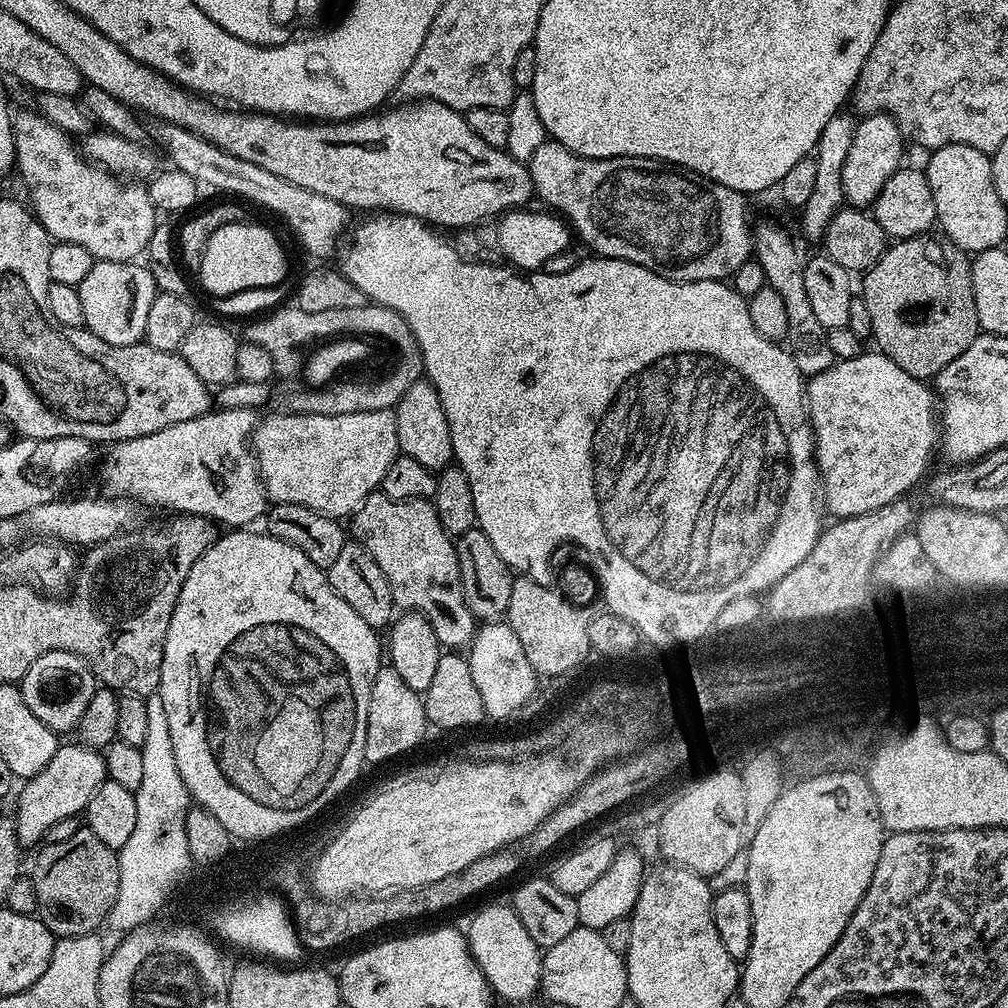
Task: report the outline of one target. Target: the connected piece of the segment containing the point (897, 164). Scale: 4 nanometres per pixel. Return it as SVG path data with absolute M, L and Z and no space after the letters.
M882 112L863 117L854 130L850 150L846 150L846 162L842 165L842 190L845 201L851 207L867 209L876 201L878 190L886 186L886 178L902 167L906 141L898 126Z

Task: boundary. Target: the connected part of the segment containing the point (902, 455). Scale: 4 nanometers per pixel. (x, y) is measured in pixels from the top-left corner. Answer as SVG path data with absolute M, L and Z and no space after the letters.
M861 351L859 356L849 360L837 360L830 370L822 370L822 374L811 377L804 389L808 420L816 442L816 469L820 472L822 504L836 518L870 514L870 510L878 510L907 497L908 491L929 475L928 463L938 452L941 430L938 400L933 389L925 381L906 374L898 362L883 352L871 351Z

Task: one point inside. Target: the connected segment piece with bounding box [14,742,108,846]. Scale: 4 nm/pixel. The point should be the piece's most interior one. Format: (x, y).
(63, 788)

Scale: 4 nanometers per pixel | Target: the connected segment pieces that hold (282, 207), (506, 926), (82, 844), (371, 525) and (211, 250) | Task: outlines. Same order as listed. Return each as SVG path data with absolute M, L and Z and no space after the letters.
M152 120L147 125L146 132L151 139L153 136L164 147L164 152L168 155L167 163L182 170L182 174L190 174L197 185L204 187L205 184L208 188L229 192L232 195L229 197L239 198L241 201L249 200L250 203L281 216L288 223L289 230L300 239L301 246L312 256L328 256L332 251L337 251L336 243L339 242L350 216L349 209L343 204L330 198L322 198L322 194L314 194L314 190L302 190L302 186L294 186L286 182L286 178L278 178L278 174L270 174L270 170L254 166L254 162L234 158L234 154L214 146L209 140L203 140L177 124Z
M509 905L490 906L480 911L466 928L466 935L476 965L499 999L522 1002L537 995L541 987L542 954Z
M81 826L77 832L70 834L70 838L65 838L63 842L45 843L40 850L36 856L36 865L30 869L34 890L40 903L39 919L44 921L44 925L57 938L96 932L99 924L101 927L107 921L108 912L114 906L114 898L118 894L120 871L116 861L117 849L106 846L106 842L98 839L98 834L91 832L87 826Z
M374 491L366 497L364 504L351 517L350 532L355 543L361 544L378 562L378 570L386 574L386 582L392 587L392 602L404 612L420 612L432 623L434 634L441 646L448 650L460 650L472 643L478 621L466 606L462 578L458 566L458 554L453 537L442 526L431 500L395 500L382 491Z
M231 224L222 226L222 230L216 231L206 242L206 250L202 254L202 266L198 273L200 284L212 295L212 298L222 296L232 296L235 292L250 290L251 288L265 288L275 284L284 284L288 272L288 256L284 253L284 248L280 245L280 240L268 228L263 228L260 224Z

